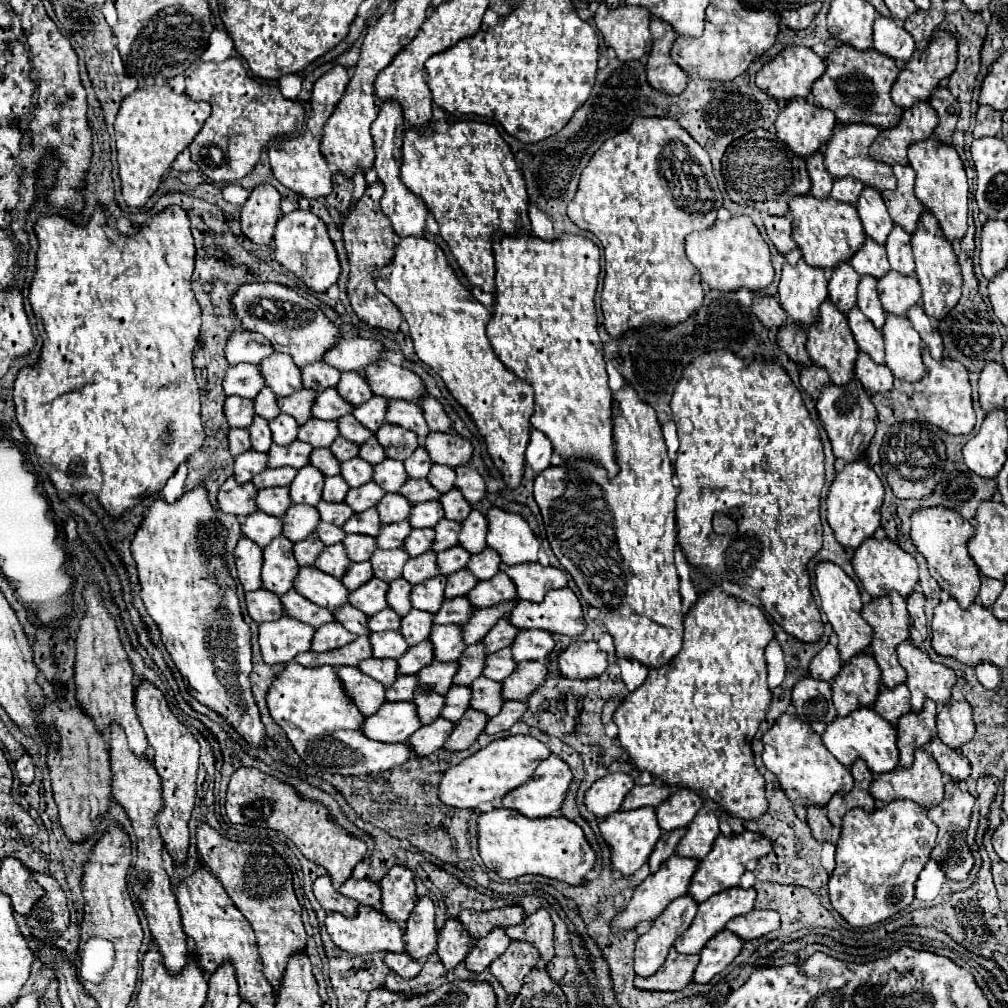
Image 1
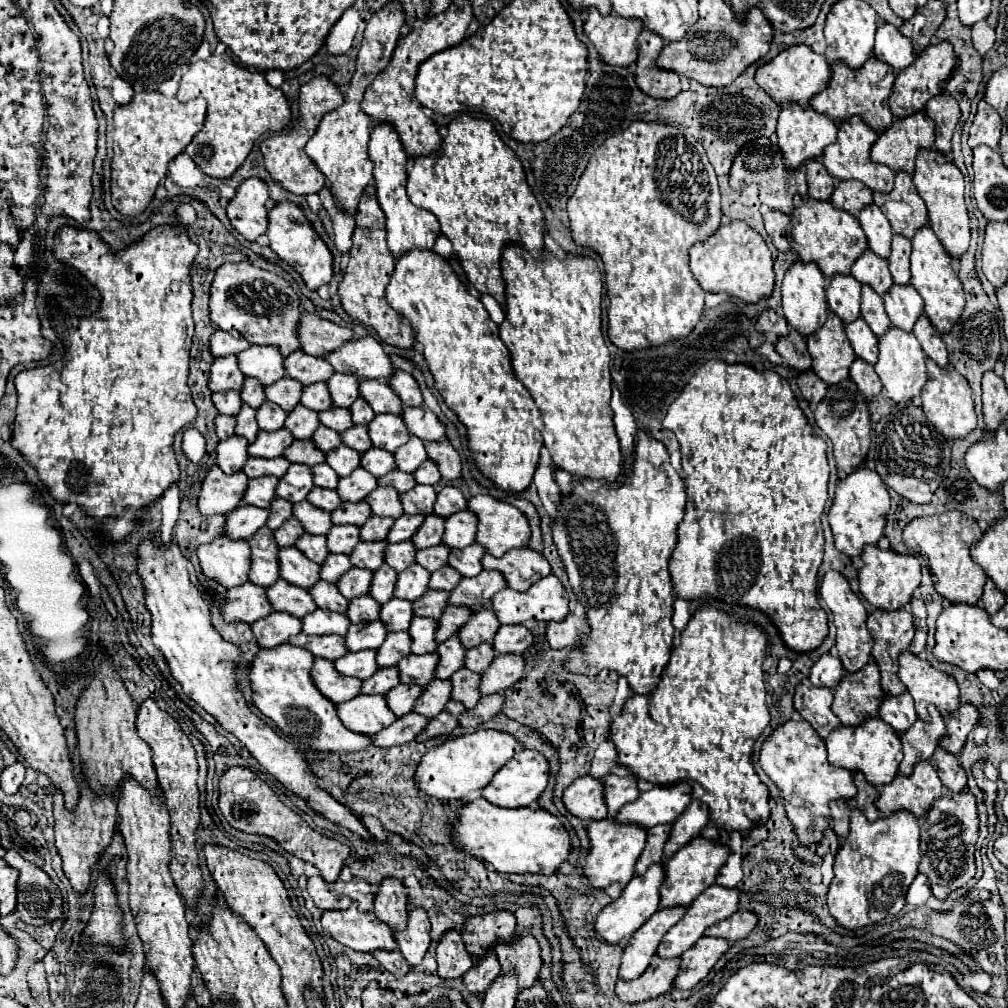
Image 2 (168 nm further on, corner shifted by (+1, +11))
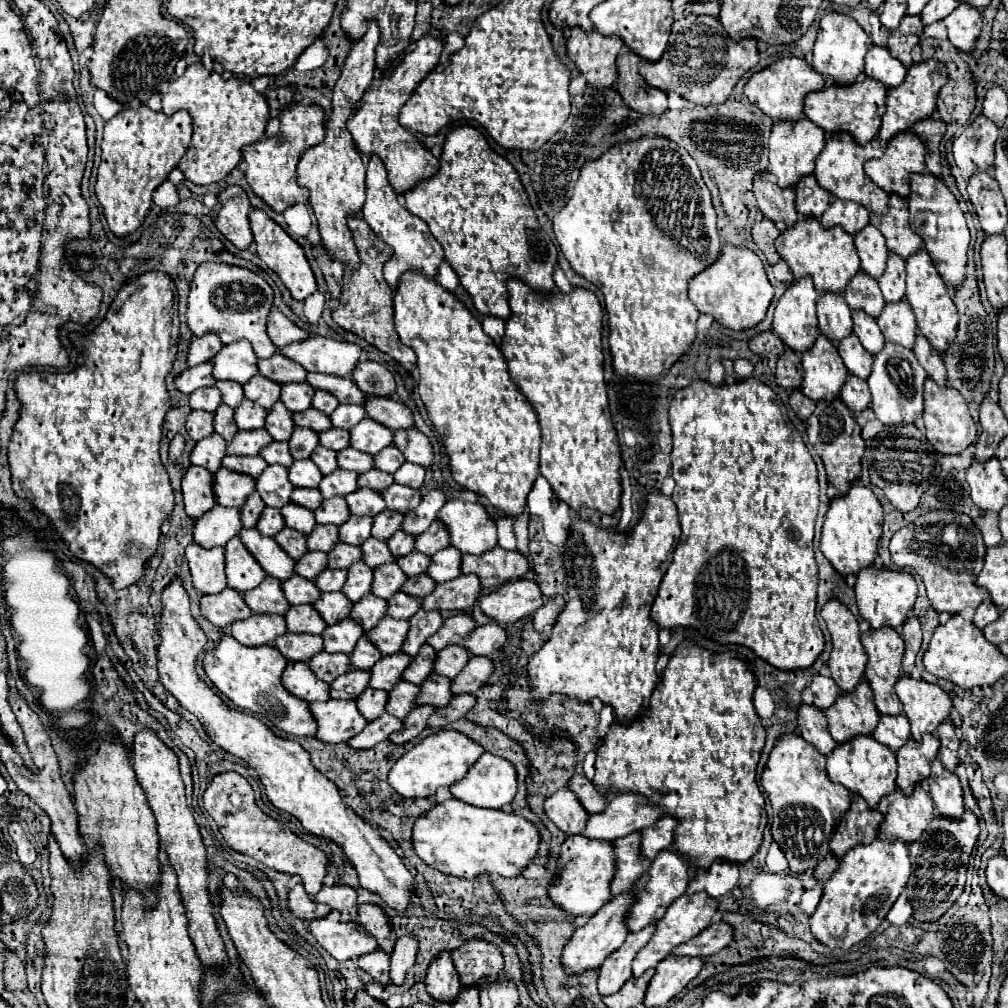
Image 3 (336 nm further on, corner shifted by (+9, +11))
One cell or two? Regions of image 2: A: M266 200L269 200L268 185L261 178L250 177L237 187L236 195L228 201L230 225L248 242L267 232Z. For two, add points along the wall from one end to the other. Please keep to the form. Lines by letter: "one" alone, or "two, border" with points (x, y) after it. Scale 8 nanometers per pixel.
A: one

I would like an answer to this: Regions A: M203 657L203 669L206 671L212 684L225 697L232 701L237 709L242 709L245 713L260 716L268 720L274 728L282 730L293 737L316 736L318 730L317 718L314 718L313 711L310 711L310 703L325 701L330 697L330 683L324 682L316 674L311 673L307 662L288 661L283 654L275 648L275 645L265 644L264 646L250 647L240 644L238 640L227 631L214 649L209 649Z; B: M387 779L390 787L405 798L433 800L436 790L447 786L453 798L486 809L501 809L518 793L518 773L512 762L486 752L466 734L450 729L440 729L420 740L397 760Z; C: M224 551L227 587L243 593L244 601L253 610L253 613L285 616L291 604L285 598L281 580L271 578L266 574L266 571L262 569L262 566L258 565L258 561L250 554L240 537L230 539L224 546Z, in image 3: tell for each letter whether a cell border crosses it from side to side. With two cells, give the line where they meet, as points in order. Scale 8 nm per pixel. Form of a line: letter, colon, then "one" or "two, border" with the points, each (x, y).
A: two, border (289, 661), (283, 669), (281, 683), (295, 696), (301, 697), (309, 703)
B: two, border (486, 752), (469, 768), (460, 781), (456, 781), (448, 786)
C: two, border (266, 574), (258, 585), (247, 589), (243, 593)

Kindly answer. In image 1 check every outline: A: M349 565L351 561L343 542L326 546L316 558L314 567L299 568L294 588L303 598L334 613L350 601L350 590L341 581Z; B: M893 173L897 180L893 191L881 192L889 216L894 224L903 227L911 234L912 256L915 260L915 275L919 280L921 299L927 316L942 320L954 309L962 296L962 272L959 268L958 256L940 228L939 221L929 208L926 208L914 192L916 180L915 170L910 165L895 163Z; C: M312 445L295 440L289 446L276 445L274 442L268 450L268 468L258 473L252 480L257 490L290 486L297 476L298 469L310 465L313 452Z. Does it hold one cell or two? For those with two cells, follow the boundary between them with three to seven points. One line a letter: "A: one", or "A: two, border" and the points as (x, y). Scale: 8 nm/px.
A: two, border (314, 567), (327, 573), (340, 579)
B: two, border (926, 208), (921, 213), (911, 234)
C: two, border (268, 468), (288, 465), (297, 470)

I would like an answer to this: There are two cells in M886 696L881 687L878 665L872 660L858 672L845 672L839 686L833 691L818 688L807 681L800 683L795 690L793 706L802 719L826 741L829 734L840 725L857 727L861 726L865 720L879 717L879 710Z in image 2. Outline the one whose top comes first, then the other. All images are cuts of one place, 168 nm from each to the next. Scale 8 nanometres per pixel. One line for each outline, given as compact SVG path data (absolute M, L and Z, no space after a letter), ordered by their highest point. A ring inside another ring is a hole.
M872 660L858 672L844 673L839 686L833 690L831 710L841 725L861 726L865 720L879 717L886 696L881 687L878 665Z
M803 682L796 687L793 706L805 722L808 722L820 738L826 739L841 723L832 712L833 691Z

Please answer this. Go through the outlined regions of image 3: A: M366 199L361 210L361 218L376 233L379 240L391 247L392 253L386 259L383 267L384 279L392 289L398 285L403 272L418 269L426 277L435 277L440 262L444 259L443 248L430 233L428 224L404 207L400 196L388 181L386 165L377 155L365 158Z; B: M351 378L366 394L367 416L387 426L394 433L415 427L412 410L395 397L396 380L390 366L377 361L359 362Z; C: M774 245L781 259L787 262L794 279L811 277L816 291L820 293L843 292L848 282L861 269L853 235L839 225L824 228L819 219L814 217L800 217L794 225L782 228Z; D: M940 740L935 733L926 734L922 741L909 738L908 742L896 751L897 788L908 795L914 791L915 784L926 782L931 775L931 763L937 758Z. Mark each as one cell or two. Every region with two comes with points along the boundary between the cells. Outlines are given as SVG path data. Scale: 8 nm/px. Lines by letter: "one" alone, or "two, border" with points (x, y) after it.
A: one
B: two, border (367, 397), (381, 396), (394, 397)
C: one
D: one

